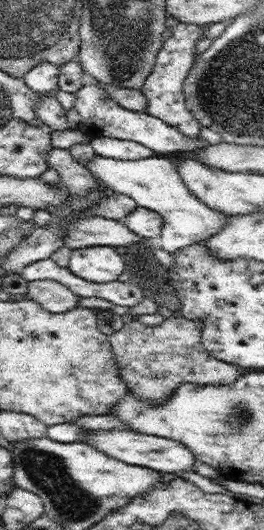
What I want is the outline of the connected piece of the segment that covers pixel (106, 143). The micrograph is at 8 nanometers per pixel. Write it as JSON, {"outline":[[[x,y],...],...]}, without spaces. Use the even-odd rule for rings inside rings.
{"outline":[[[91,138],[91,148],[95,150],[95,156],[103,158],[115,158],[115,160],[145,160],[157,156],[151,148],[137,144],[137,142],[125,142],[115,138]]]}

